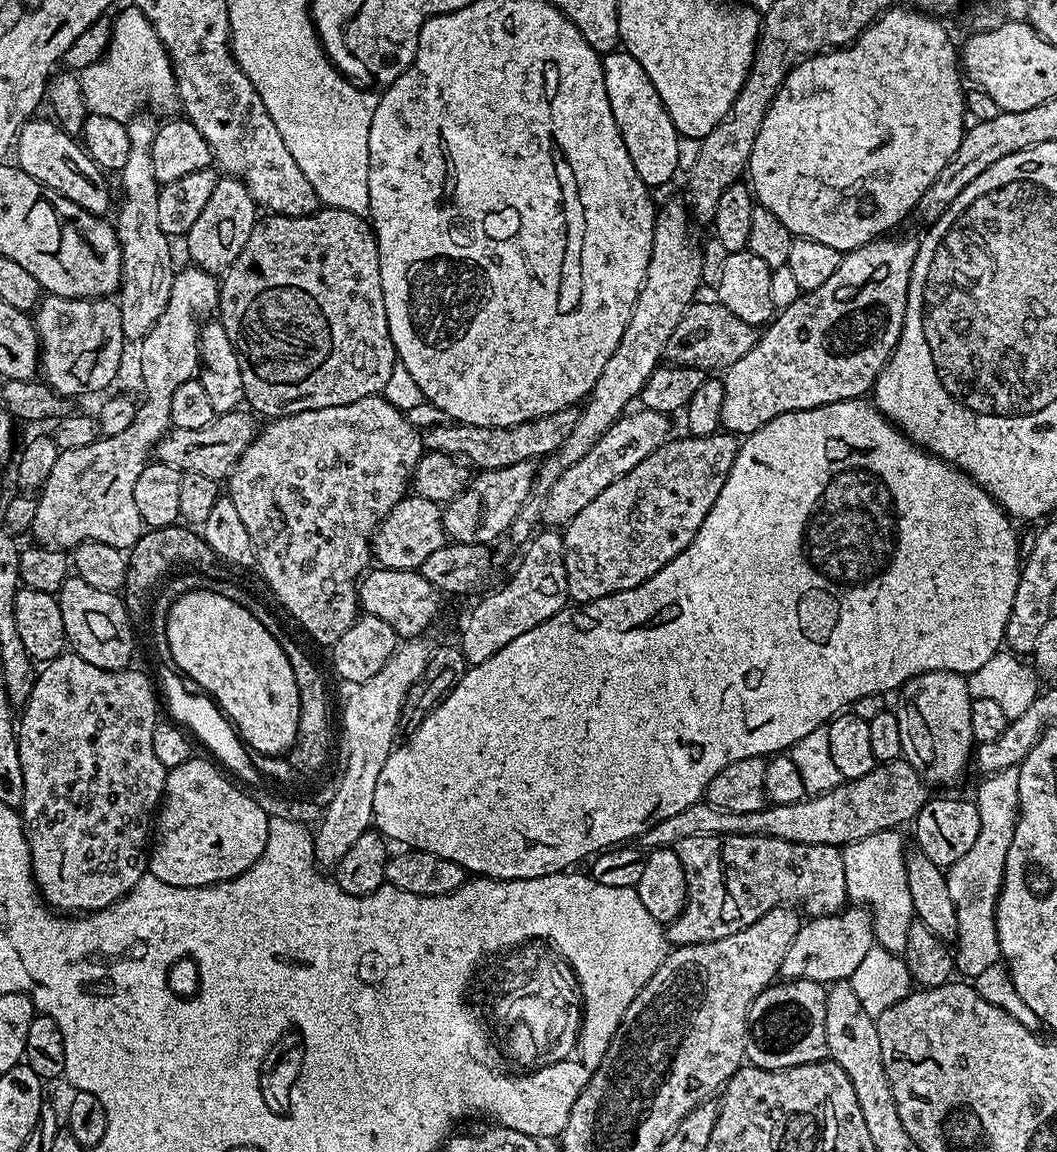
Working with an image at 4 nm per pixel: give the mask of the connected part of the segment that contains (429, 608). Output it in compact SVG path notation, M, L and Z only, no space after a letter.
M373 567L364 573L358 584L361 609L374 618L382 618L400 638L420 638L424 631L446 631L447 624L456 620L454 602L457 595L437 580L422 578L418 570L410 568Z

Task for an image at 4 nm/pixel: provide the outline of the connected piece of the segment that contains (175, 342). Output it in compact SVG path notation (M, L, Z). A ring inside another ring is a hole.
M187 267L176 272L170 286L170 302L166 302L162 318L139 341L144 401L139 401L130 430L113 436L101 435L90 445L61 451L50 470L50 478L39 489L30 532L40 539L37 541L41 545L71 550L84 540L97 540L127 550L144 535L146 525L134 503L134 482L138 482L138 474L149 463L156 444L172 428L170 402L174 390L199 373L202 321L220 307L220 280L201 268Z

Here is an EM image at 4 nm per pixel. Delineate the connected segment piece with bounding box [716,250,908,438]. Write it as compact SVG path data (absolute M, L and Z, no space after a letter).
M868 250L855 258L849 259L852 261L849 264L847 261L838 270L838 274L834 274L834 278L830 278L830 282L826 282L826 286L822 286L822 290L807 293L800 303L785 315L788 317L781 322L780 329L777 332L775 329L769 335L768 340L754 354L750 354L750 358L742 358L742 362L731 365L723 373L724 393L722 394L722 406L716 415L719 427L723 431L736 432L739 436L748 438L757 432L761 432L763 428L770 427L774 422L778 422L783 416L789 416L792 412L819 412L826 406L849 403L853 399L851 396L859 388L861 391L867 385L868 380L871 379L876 368L884 360L884 356L887 355L898 334L898 326L904 309L904 279L908 270L904 256L887 256L884 252L872 251L876 250Z

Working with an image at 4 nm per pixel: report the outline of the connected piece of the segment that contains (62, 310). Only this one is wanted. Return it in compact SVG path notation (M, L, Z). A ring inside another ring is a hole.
M45 295L40 303L34 309L34 323L36 326L36 336L40 340L40 367L42 380L48 384L59 395L69 396L71 398L79 398L83 392L100 392L103 388L108 388L112 384L112 379L120 372L120 363L124 360L124 347L126 341L124 331L122 330L122 314L120 313L120 305L112 298L93 298L90 296L75 296L74 298L66 298L65 296Z

